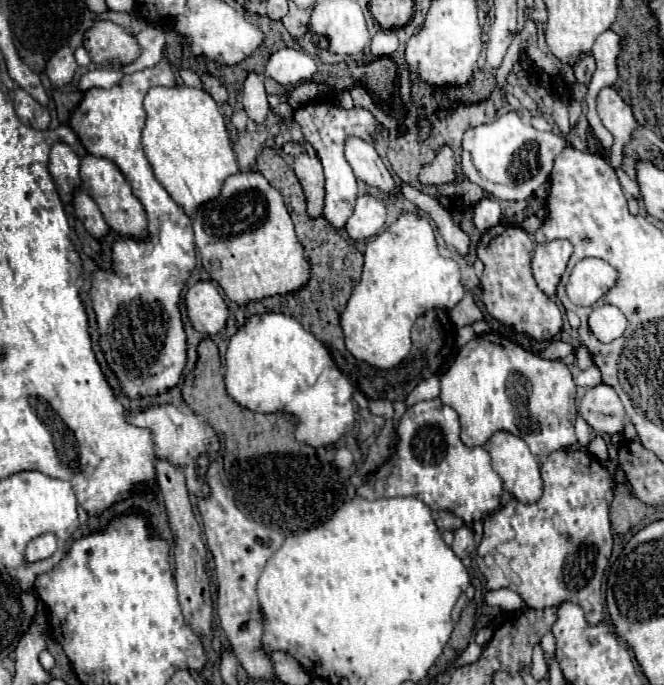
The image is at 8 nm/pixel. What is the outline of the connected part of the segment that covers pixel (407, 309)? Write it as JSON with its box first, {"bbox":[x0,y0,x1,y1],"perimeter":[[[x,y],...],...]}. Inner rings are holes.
{"bbox":[342,214,466,368],"perimeter":[[[402,214],[390,228],[372,238],[366,246],[362,280],[354,288],[346,304],[346,312],[342,312],[346,348],[354,358],[364,360],[376,368],[394,368],[410,354],[410,330],[414,320],[430,308],[454,308],[454,304],[458,304],[464,294],[466,290],[460,282],[458,262],[454,258],[440,256],[430,218],[418,214]]]}

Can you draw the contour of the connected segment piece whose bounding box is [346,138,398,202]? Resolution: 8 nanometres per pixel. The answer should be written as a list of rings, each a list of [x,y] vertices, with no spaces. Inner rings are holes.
[[[350,138],[346,140],[346,160],[350,162],[358,180],[376,186],[390,198],[390,202],[396,202],[398,186],[394,182],[394,176],[388,172],[382,158],[374,150],[374,146],[370,146],[364,140]]]

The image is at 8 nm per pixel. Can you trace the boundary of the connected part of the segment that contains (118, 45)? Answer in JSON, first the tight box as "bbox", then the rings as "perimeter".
{"bbox":[84,22,140,66],"perimeter":[[[94,22],[84,34],[84,48],[98,66],[130,64],[140,56],[140,46],[132,34],[126,34],[114,22]]]}

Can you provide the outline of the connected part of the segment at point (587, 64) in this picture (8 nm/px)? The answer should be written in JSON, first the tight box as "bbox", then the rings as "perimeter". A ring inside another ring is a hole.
{"bbox":[574,56,596,86],"perimeter":[[[586,56],[586,58],[582,58],[582,60],[580,60],[580,62],[574,66],[576,80],[578,80],[580,84],[588,86],[588,84],[590,84],[590,80],[592,80],[592,74],[594,74],[594,70],[596,70],[596,62],[594,62],[594,58],[592,58],[592,56]]]}

